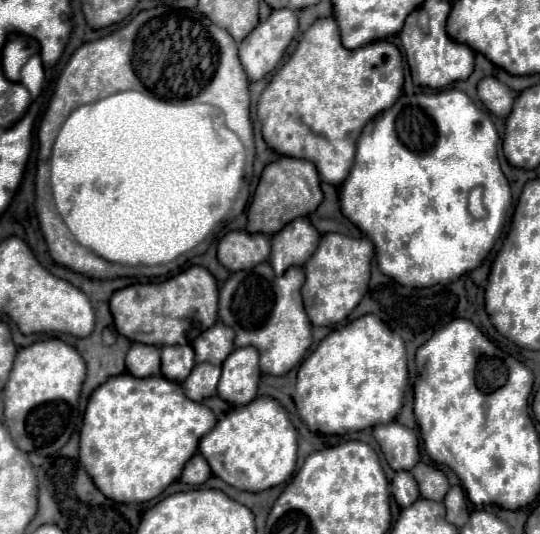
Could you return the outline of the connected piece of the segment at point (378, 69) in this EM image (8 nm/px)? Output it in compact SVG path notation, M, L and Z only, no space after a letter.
M334 17L316 19L316 21L308 27L308 31L302 35L302 39L300 39L296 51L290 55L290 59L276 71L276 75L272 77L272 81L268 83L268 87L264 89L264 93L262 93L260 101L258 101L258 119L260 119L260 123L262 123L264 141L266 141L276 153L280 153L280 155L288 155L288 157L298 157L298 159L312 161L312 163L316 165L316 169L318 169L318 173L320 173L320 179L322 179L324 183L340 185L340 183L346 179L346 175L348 175L348 171L350 171L350 167L352 167L352 161L354 161L354 143L356 143L356 139L358 139L362 127L364 127L376 113L380 113L380 111L384 111L384 109L388 109L390 105L394 105L394 101L400 97L400 91L402 91L402 85L404 85L403 66L403 56L400 55L400 51L398 51L396 45L392 45L392 43L388 43L388 41L374 41L374 43L368 43L368 45L364 45L364 47L360 47L360 49L350 51L350 49L346 49L346 47L340 43L340 33L338 33L338 25L336 25Z

